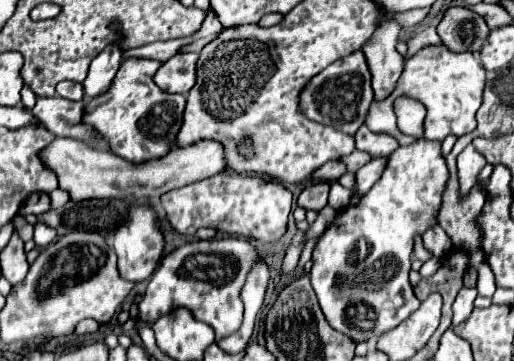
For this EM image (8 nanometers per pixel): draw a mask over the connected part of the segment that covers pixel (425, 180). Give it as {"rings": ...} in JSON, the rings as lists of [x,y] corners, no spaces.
{"rings":[[[419,137],[415,143],[399,147],[389,155],[381,179],[357,205],[349,205],[347,209],[341,209],[337,213],[335,221],[317,239],[311,257],[311,285],[333,329],[349,335],[359,343],[393,329],[395,325],[405,321],[405,317],[419,309],[421,301],[415,297],[409,285],[409,257],[413,255],[415,237],[423,235],[429,227],[439,223],[437,211],[441,209],[441,197],[447,181],[449,169],[441,153],[441,143]]]}

